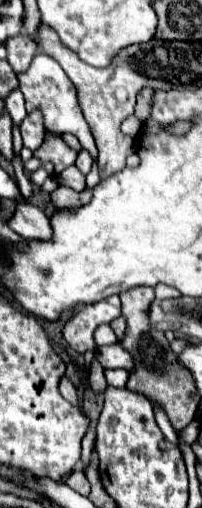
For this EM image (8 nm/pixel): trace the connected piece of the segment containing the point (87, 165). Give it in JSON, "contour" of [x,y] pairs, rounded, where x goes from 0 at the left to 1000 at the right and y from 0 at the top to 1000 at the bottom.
{"contour":[[[401,293],[391,297],[391,305],[381,305],[381,317],[371,317],[371,329],[401,337],[401,341],[441,341],[450,337],[450,321],[460,321],[460,313],[450,313],[450,305],[421,297],[421,293]]]}

